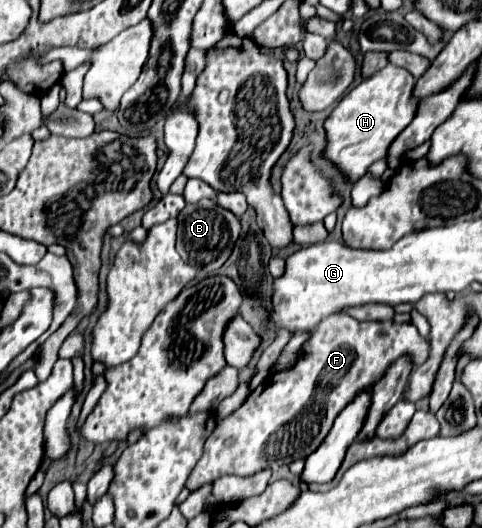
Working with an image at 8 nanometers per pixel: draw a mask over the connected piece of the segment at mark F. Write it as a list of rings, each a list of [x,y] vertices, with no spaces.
[[[330,314],[330,318],[324,318],[324,320],[320,322],[320,326],[312,332],[312,336],[310,336],[310,340],[306,342],[304,348],[306,348],[306,356],[304,356],[304,358],[300,358],[300,360],[298,360],[292,368],[288,368],[288,370],[280,370],[280,372],[270,374],[270,376],[264,380],[262,386],[258,386],[256,390],[250,392],[250,396],[246,398],[246,402],[244,402],[238,410],[234,410],[230,416],[226,416],[224,420],[220,420],[220,422],[216,424],[216,430],[212,432],[212,436],[210,436],[210,438],[206,440],[206,444],[204,444],[204,456],[202,456],[202,460],[196,464],[194,472],[190,474],[190,478],[188,478],[188,482],[186,482],[186,488],[188,488],[190,492],[196,492],[196,490],[198,490],[200,486],[204,486],[204,484],[212,484],[214,480],[218,480],[220,476],[226,476],[226,474],[232,474],[232,476],[252,476],[252,474],[256,474],[256,472],[260,472],[260,470],[272,468],[274,464],[278,464],[278,466],[288,466],[288,464],[292,464],[294,460],[306,458],[306,456],[312,454],[312,452],[320,446],[320,442],[326,438],[328,430],[332,428],[334,418],[346,408],[346,404],[348,404],[358,392],[362,392],[366,386],[372,386],[372,384],[376,382],[376,378],[382,376],[384,370],[386,370],[396,358],[408,354],[408,356],[414,360],[414,366],[420,366],[420,364],[428,358],[428,352],[430,352],[428,340],[422,338],[422,336],[418,334],[418,330],[416,330],[414,324],[396,324],[396,322],[392,322],[392,320],[386,320],[386,322],[358,322],[358,320],[354,320],[354,318],[348,320],[346,314]]]

